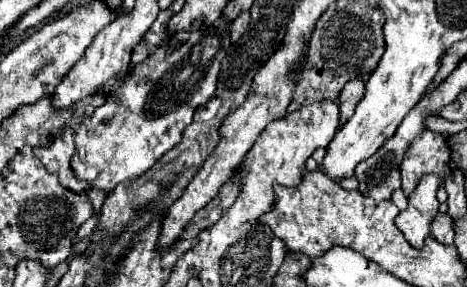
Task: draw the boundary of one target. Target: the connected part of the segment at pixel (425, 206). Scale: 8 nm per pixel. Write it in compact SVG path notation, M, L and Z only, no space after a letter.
M425 175L417 189L409 197L409 207L399 213L397 227L403 231L405 239L415 247L421 249L425 243L425 237L431 235L431 219L435 219L439 201L435 197L437 187L441 181L435 175Z

